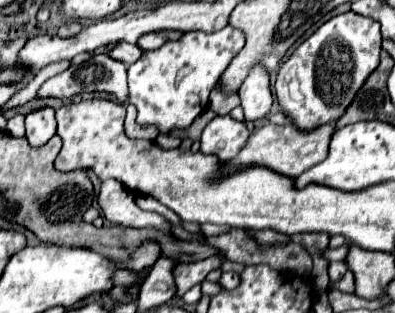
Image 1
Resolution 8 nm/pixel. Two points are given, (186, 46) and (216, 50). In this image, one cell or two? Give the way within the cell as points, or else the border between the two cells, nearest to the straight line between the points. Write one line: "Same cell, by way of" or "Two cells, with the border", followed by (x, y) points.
Same cell, by way of (213, 51)

